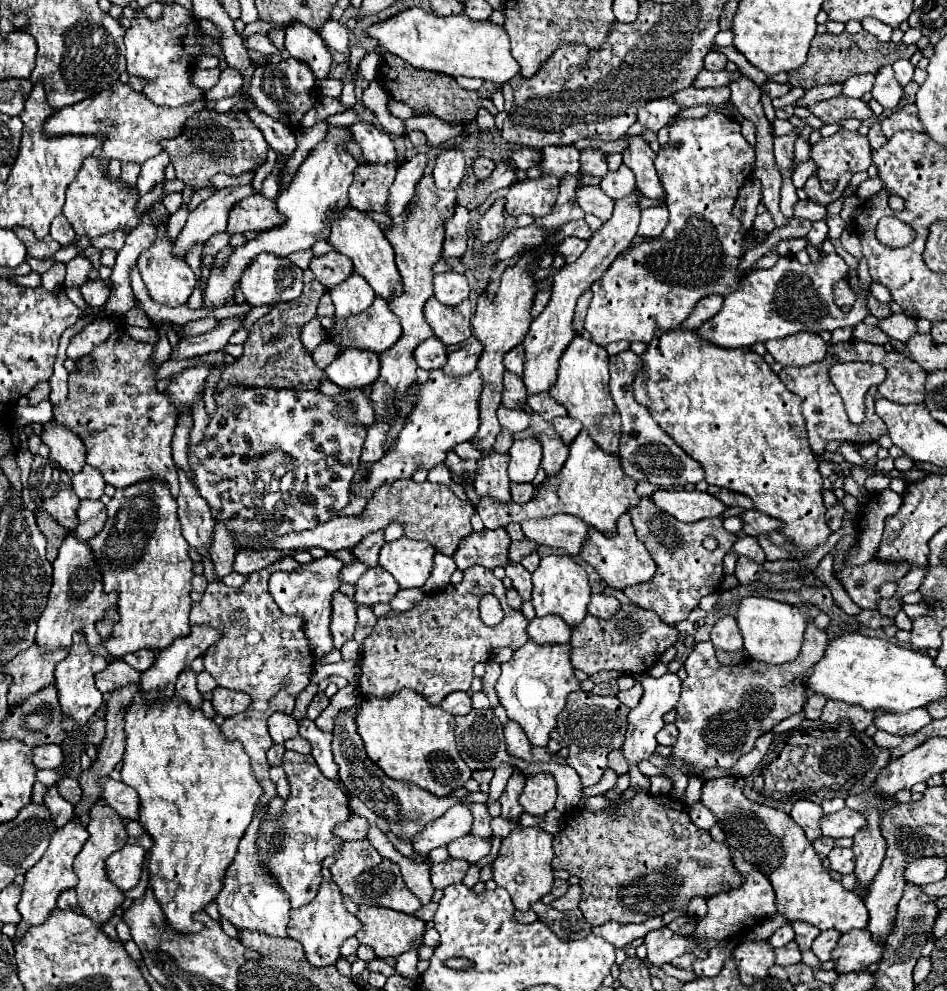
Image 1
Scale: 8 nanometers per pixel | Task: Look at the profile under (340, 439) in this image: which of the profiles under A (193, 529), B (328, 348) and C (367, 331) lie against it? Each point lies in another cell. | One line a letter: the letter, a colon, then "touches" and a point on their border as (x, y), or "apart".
A: touches (206, 503)
B: apart
C: apart

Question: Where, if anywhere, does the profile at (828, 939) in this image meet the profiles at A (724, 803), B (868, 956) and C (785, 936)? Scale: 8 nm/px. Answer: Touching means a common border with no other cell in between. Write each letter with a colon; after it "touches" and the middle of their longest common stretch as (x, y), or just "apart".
A: touches (832, 929)
B: touches (835, 947)
C: apart

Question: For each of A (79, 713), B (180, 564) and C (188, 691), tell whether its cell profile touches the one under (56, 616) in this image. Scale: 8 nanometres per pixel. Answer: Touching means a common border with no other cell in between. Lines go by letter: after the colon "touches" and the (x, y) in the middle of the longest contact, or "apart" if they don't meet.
A: touches (87, 646)
B: touches (98, 569)
C: apart

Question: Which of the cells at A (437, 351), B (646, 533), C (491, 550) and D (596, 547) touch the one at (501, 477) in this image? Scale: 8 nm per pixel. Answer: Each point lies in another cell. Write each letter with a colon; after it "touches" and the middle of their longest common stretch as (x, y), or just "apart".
A: apart
B: apart
C: apart
D: apart

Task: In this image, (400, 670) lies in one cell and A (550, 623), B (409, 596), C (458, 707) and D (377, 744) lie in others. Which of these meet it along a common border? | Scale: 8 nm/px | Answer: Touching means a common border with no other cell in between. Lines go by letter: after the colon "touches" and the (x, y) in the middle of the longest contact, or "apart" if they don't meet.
A: touches (526, 630)
B: touches (410, 608)
C: touches (451, 693)
D: touches (403, 689)

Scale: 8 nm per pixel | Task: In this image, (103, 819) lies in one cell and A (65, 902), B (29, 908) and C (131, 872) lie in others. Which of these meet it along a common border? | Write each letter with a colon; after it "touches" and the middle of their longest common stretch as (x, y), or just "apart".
A: touches (75, 896)
B: touches (76, 856)
C: touches (106, 872)

